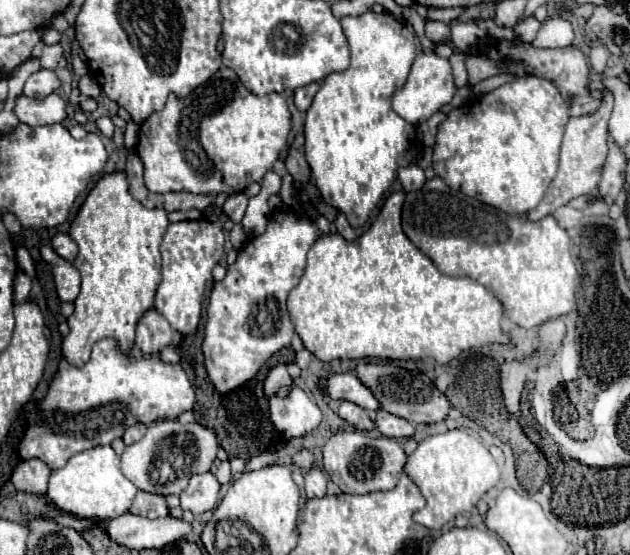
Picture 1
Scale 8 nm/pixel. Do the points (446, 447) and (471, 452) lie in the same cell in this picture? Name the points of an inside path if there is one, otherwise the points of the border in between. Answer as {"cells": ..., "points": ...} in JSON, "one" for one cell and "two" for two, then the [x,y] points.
{"cells":"one","points":[[459,457]]}

